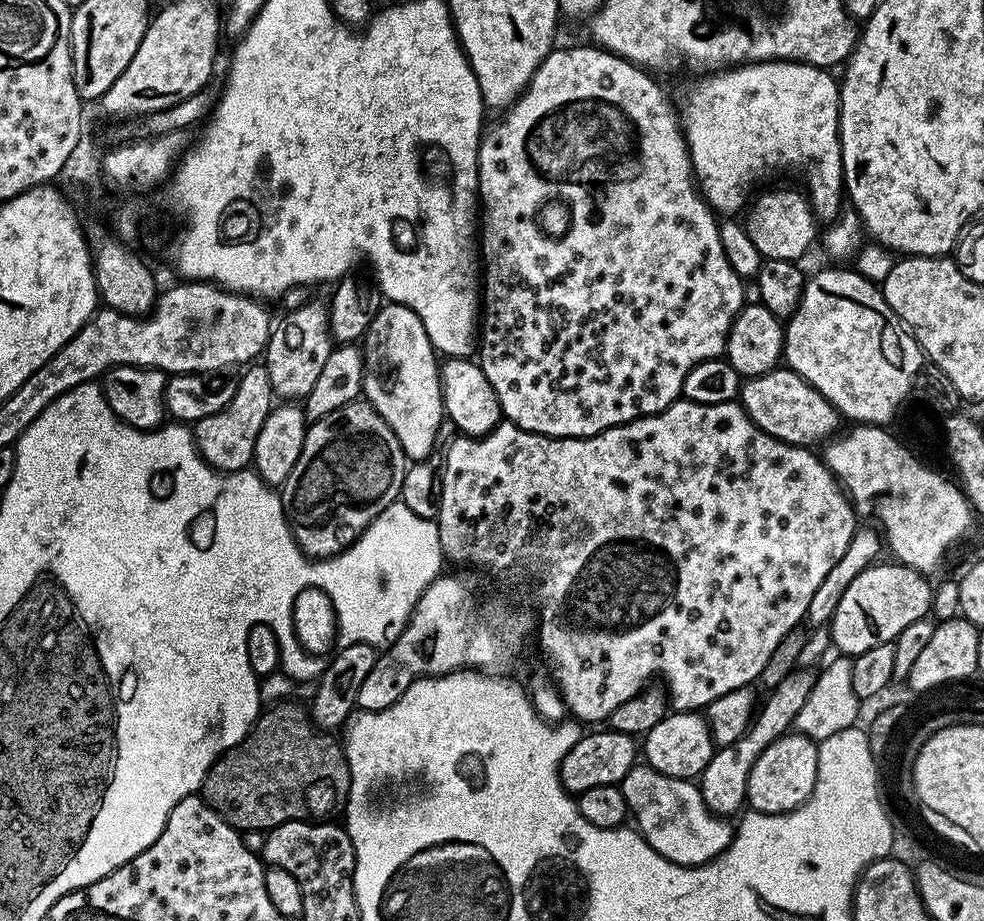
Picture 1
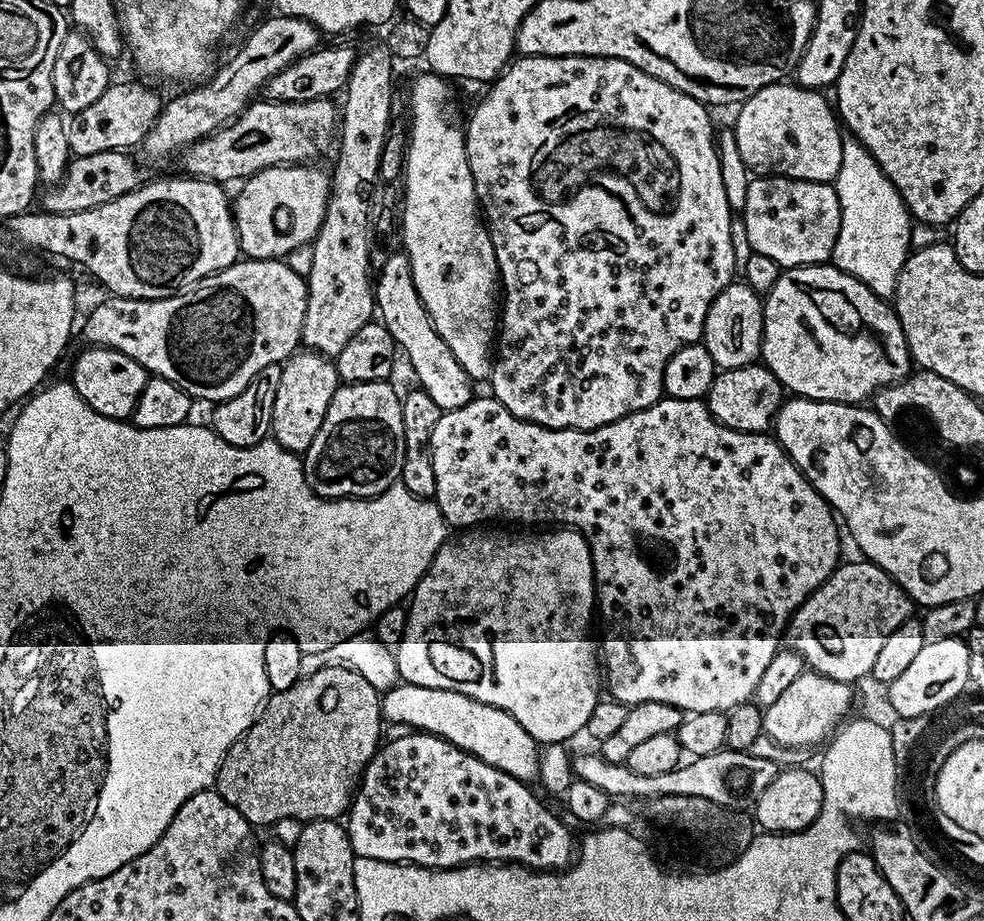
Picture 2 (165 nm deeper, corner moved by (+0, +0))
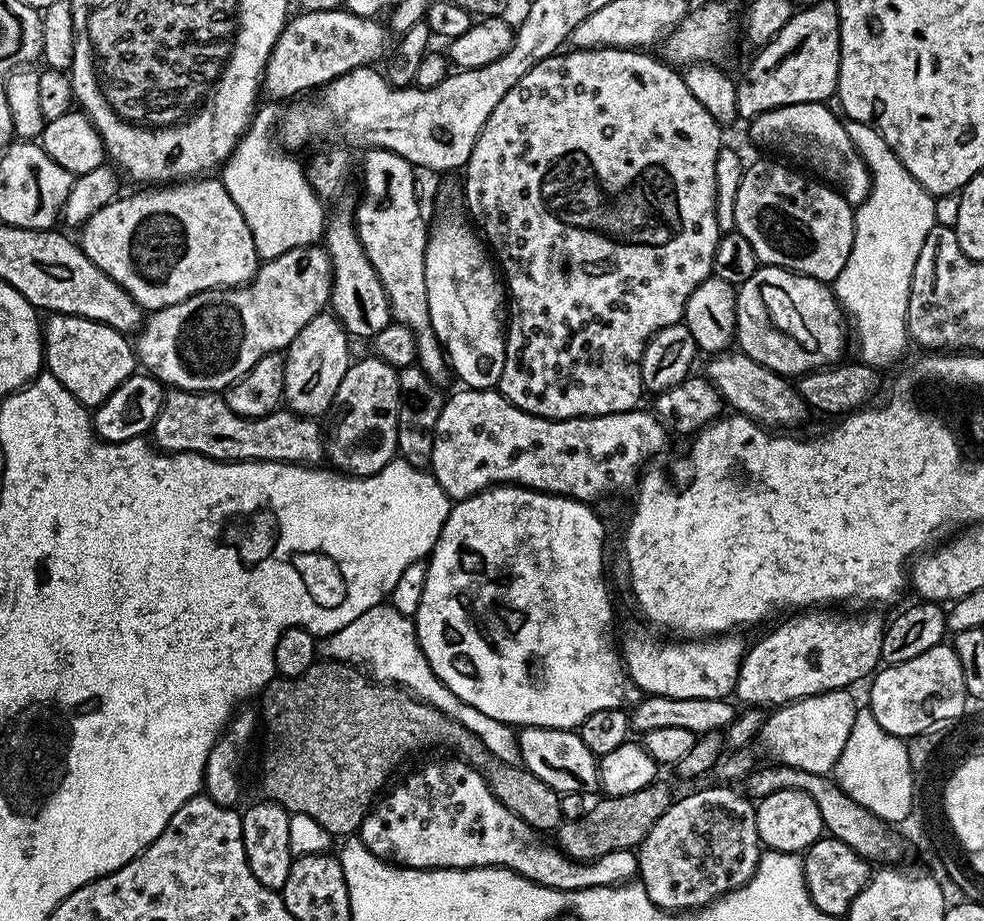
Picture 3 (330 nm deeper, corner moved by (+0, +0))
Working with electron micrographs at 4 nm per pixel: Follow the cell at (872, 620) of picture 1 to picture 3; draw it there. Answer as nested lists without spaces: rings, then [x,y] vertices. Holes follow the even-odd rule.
[[[804,610],[793,620],[780,624],[769,636],[745,651],[738,670],[738,682],[734,693],[744,706],[783,706],[805,696],[822,695],[836,689],[848,689],[852,682],[871,677],[881,663],[880,651],[886,625],[879,611],[868,610],[865,616],[839,616],[836,610]]]

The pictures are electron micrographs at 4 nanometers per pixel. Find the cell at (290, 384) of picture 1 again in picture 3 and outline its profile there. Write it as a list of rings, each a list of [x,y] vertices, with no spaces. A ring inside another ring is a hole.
[[[351,207],[340,208],[333,216],[331,213],[327,217],[322,244],[328,250],[328,257],[332,259],[332,315],[348,331],[349,337],[376,336],[378,330],[382,330],[382,326],[392,320],[392,311],[388,305],[386,290],[356,233],[356,217]]]

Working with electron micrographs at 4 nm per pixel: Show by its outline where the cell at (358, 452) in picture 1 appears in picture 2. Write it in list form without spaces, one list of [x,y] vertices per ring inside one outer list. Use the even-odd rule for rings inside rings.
[[[388,380],[378,382],[358,382],[357,384],[341,383],[336,389],[334,398],[330,398],[330,406],[326,410],[326,418],[322,418],[322,426],[318,426],[318,434],[314,434],[314,442],[310,442],[308,451],[303,453],[304,477],[313,490],[323,496],[325,500],[343,500],[345,498],[367,498],[369,496],[381,496],[387,488],[397,483],[402,474],[402,462],[404,461],[404,405],[401,393],[391,388]]]

